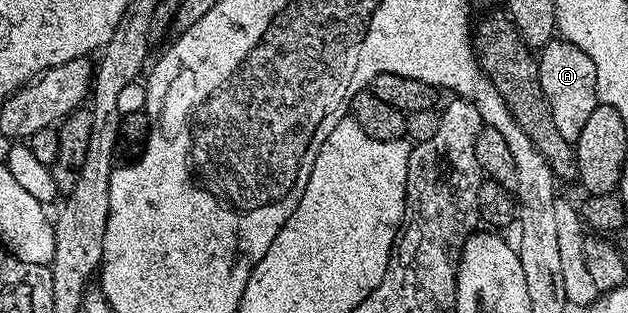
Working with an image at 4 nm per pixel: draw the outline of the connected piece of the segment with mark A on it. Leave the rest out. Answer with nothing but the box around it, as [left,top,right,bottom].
[536,37,599,143]

